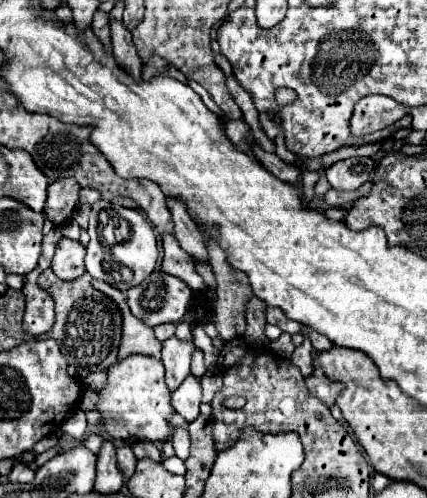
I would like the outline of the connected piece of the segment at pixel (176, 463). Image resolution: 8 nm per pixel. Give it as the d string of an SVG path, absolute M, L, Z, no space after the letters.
M170 457L170 459L164 459L162 465L170 471L170 473L176 473L176 475L184 475L186 473L186 465L182 459L178 457Z

